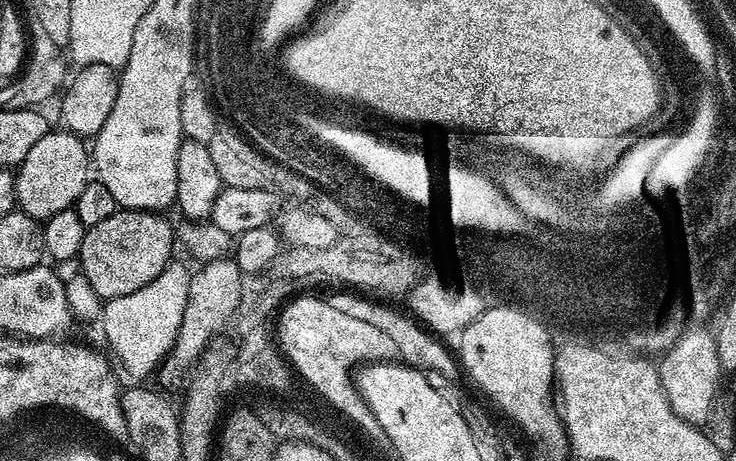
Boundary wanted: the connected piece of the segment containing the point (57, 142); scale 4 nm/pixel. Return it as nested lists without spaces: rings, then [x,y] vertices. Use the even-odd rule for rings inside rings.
[[[49,130],[34,146],[30,154],[15,169],[16,202],[19,211],[30,218],[45,222],[59,211],[75,205],[78,194],[90,183],[90,148],[75,132]]]

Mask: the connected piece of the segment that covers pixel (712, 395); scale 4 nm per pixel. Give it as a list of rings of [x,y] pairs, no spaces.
[[[685,327],[672,347],[660,356],[658,371],[662,390],[666,394],[666,402],[670,402],[670,410],[685,424],[700,426],[705,423],[710,408],[718,397],[720,388],[719,350],[716,347],[715,335],[704,328]]]

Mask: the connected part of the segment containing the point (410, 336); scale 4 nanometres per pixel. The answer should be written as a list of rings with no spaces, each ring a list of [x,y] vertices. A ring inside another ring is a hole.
[[[346,290],[333,291],[334,294],[328,294],[325,299],[328,305],[334,307],[336,311],[340,311],[343,315],[349,315],[353,319],[361,319],[362,322],[369,323],[370,326],[376,327],[390,342],[395,343],[395,350],[397,355],[411,365],[419,368],[421,371],[436,371],[448,378],[455,379],[457,377],[456,368],[458,372],[458,364],[455,357],[448,352],[447,348],[434,337],[430,336],[413,317],[407,313],[402,314],[400,311],[356,296],[354,292]]]

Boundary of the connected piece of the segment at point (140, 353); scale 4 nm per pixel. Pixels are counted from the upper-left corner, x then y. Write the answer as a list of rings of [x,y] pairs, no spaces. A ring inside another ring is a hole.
[[[168,263],[158,278],[154,278],[140,290],[114,298],[103,305],[102,325],[104,324],[104,340],[112,347],[111,355],[120,359],[120,364],[132,376],[153,375],[154,369],[163,364],[164,357],[171,353],[174,342],[178,338],[178,326],[182,326],[182,310],[186,310],[186,298],[190,290],[192,272],[184,264]]]

